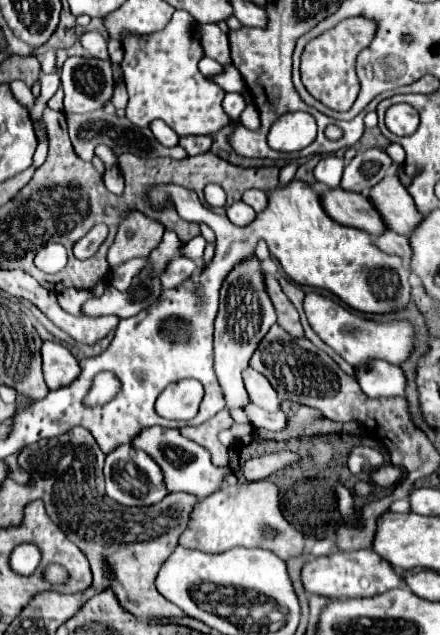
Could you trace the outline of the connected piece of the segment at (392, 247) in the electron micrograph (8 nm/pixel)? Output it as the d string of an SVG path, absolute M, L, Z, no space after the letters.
M391 230L379 234L373 244L379 246L379 248L381 248L383 252L387 252L387 254L397 254L397 256L401 256L403 264L407 264L407 260L411 258L411 250L409 250L409 240L407 240L407 236L395 234L395 232L391 232Z

